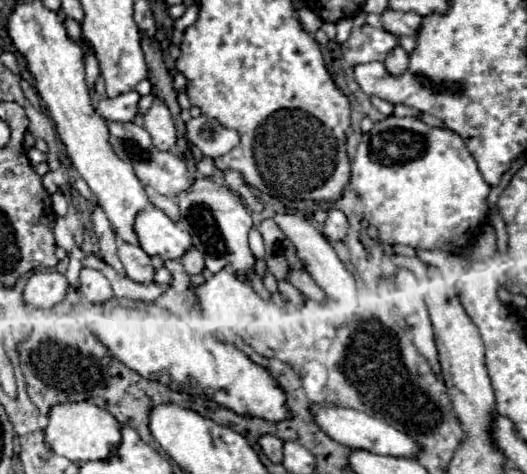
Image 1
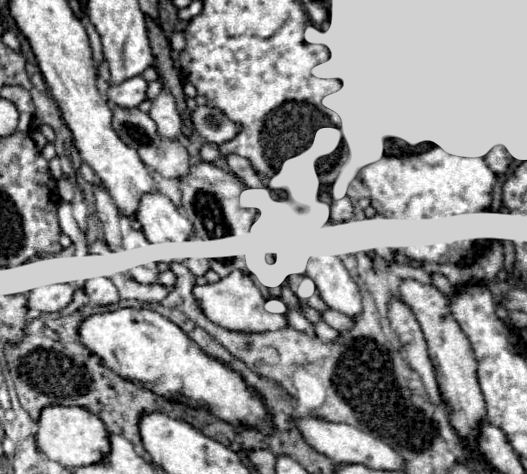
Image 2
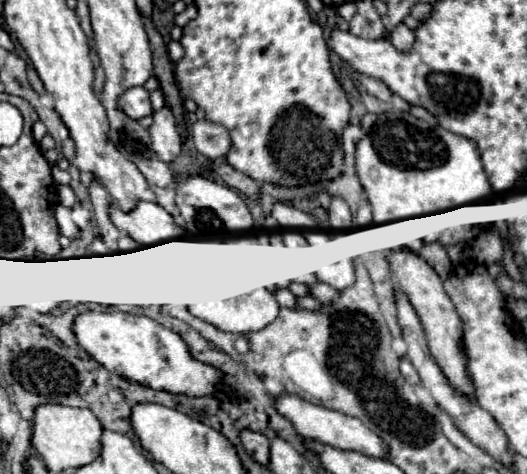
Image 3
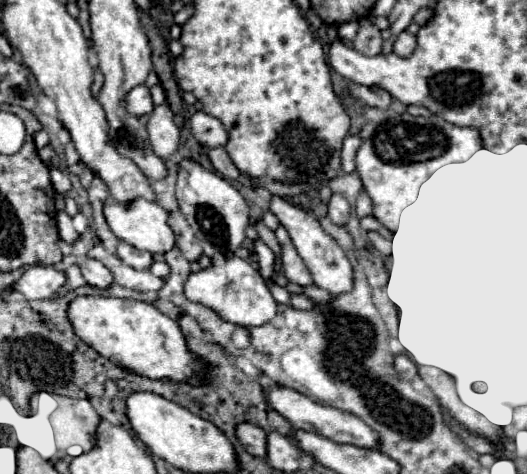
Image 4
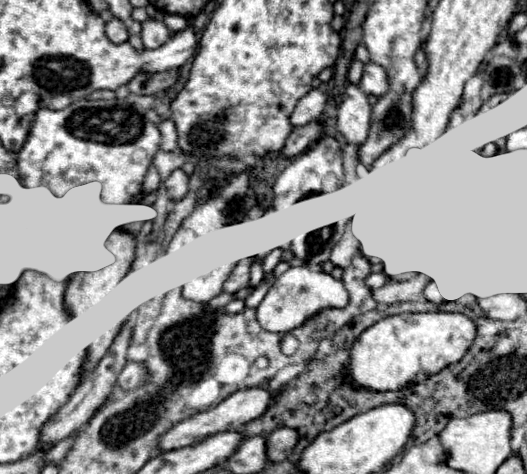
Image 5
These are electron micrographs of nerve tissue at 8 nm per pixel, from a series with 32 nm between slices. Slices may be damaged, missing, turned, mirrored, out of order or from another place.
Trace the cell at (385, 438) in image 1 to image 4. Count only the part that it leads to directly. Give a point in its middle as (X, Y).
(303, 414)

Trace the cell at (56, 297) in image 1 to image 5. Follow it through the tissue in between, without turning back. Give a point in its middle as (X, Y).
(498, 305)

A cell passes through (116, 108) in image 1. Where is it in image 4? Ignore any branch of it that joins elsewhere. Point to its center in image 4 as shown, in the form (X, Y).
(138, 102)

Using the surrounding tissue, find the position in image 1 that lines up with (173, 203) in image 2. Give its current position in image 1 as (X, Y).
(167, 215)

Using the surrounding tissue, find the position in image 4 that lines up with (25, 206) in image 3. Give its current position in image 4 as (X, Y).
(26, 215)

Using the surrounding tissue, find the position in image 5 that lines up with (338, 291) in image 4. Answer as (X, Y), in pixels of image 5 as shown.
(193, 301)

